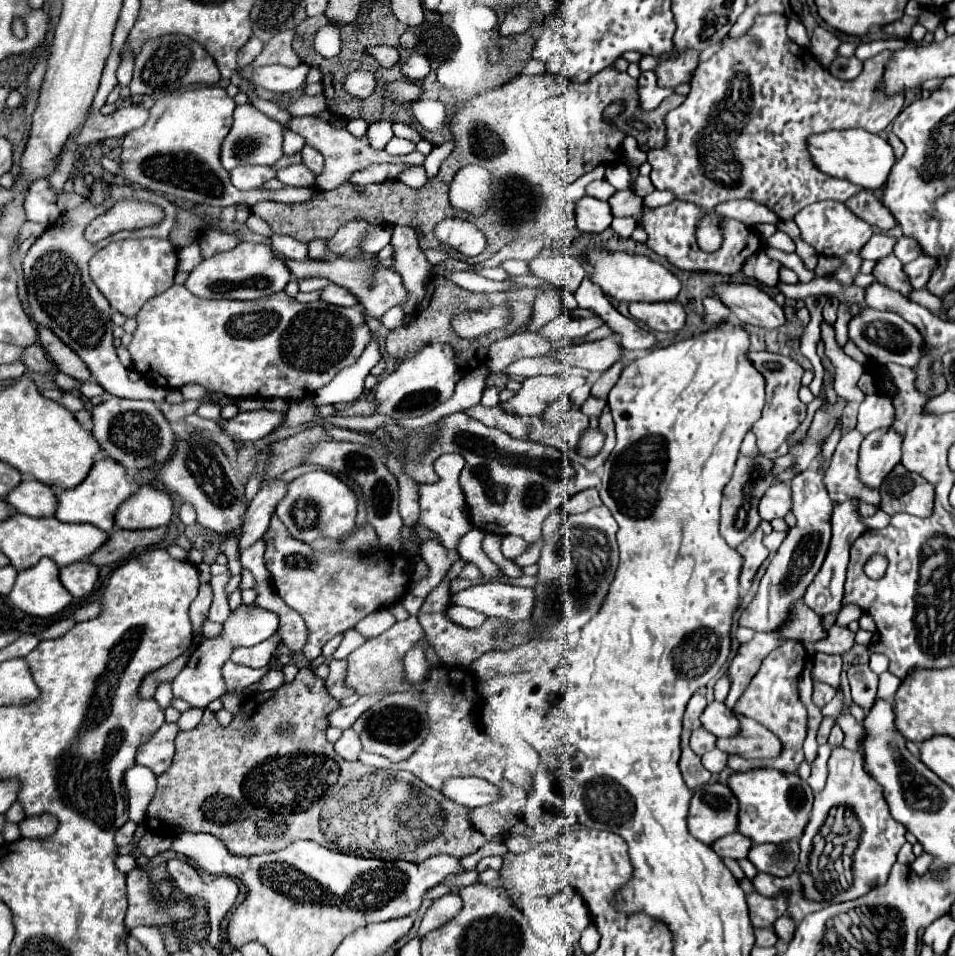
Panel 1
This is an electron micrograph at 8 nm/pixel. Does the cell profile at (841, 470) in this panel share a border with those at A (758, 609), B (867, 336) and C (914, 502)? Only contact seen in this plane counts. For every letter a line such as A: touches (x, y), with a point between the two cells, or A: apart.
A: touches (827, 490)
B: apart
C: touches (879, 497)

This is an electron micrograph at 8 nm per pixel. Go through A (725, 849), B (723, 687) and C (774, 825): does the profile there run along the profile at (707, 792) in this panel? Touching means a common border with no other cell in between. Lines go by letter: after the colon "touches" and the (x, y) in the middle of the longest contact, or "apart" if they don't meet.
A: touches (722, 837)
B: apart
C: touches (737, 803)

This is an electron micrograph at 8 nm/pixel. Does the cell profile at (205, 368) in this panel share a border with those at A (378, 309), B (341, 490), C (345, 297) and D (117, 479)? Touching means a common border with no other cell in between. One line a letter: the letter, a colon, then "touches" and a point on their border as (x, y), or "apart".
A: touches (363, 309)
B: apart
C: touches (338, 305)
D: apart

